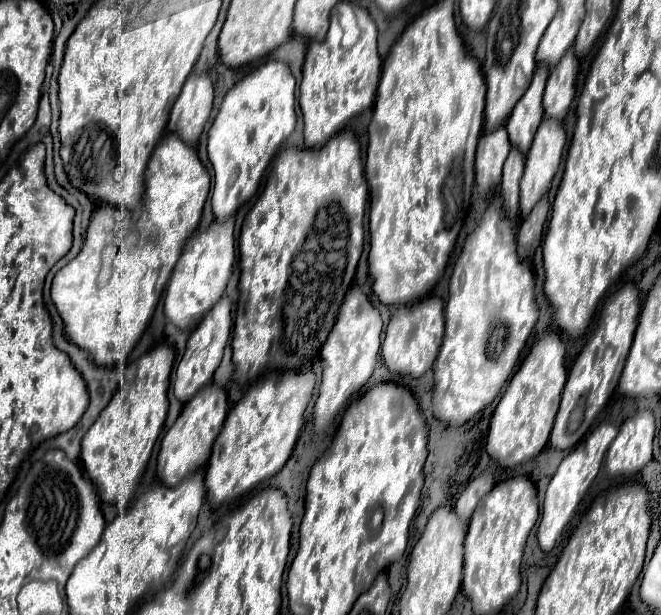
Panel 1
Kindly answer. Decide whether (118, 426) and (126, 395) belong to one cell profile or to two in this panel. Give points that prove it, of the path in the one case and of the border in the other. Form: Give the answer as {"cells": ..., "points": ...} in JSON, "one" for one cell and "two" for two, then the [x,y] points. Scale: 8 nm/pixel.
{"cells":"one","points":[[119,408]]}

